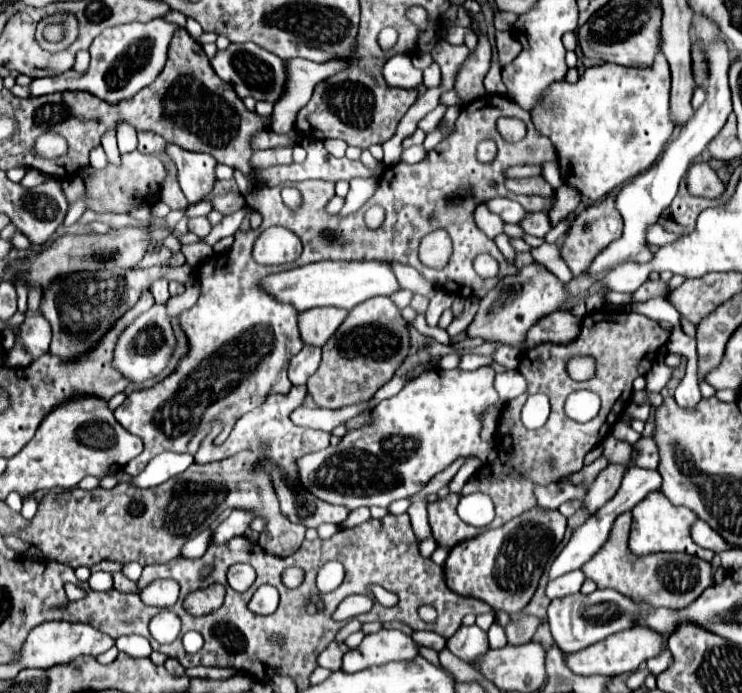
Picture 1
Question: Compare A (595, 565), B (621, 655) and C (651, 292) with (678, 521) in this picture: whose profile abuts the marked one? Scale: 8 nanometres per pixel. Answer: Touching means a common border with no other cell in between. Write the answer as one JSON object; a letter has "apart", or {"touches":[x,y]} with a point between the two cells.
{"A":{"touches":[663,552]},"B":"apart","C":"apart"}

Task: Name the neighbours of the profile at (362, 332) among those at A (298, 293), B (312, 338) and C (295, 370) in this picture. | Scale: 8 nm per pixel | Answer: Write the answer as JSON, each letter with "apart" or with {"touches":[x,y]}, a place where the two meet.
{"A":{"touches":[370,298]},"B":{"touches":[336,329]},"C":{"touches":[318,367]}}

